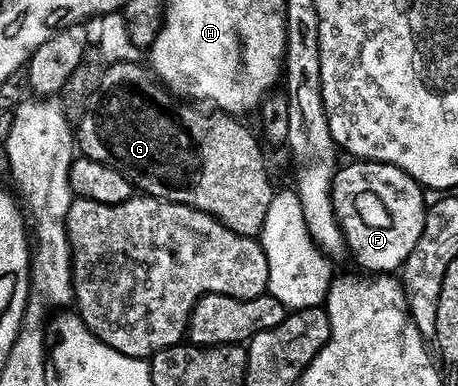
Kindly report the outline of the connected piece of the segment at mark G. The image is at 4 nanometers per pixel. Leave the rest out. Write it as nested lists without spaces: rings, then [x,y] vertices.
[[[116,61],[108,64],[103,70],[103,78],[99,84],[99,90],[95,92],[95,98],[91,100],[91,107],[83,118],[77,122],[77,145],[81,150],[82,156],[89,159],[97,159],[97,163],[105,163],[109,167],[113,167],[117,171],[121,171],[121,175],[125,175],[131,180],[132,186],[140,194],[155,197],[158,201],[172,201],[173,203],[181,203],[193,207],[197,211],[205,211],[209,215],[213,215],[213,219],[217,219],[225,227],[229,227],[229,231],[233,231],[237,235],[245,235],[246,237],[258,238],[263,231],[263,225],[267,222],[269,215],[269,203],[273,196],[273,188],[271,189],[271,177],[267,174],[267,165],[263,162],[263,149],[260,138],[255,137],[242,125],[242,120],[236,119],[230,113],[222,111],[210,111],[206,113],[206,108],[196,108],[194,104],[188,103],[186,100],[180,99],[176,94],[172,93],[166,85],[160,83],[146,68],[142,69],[139,61]]]

